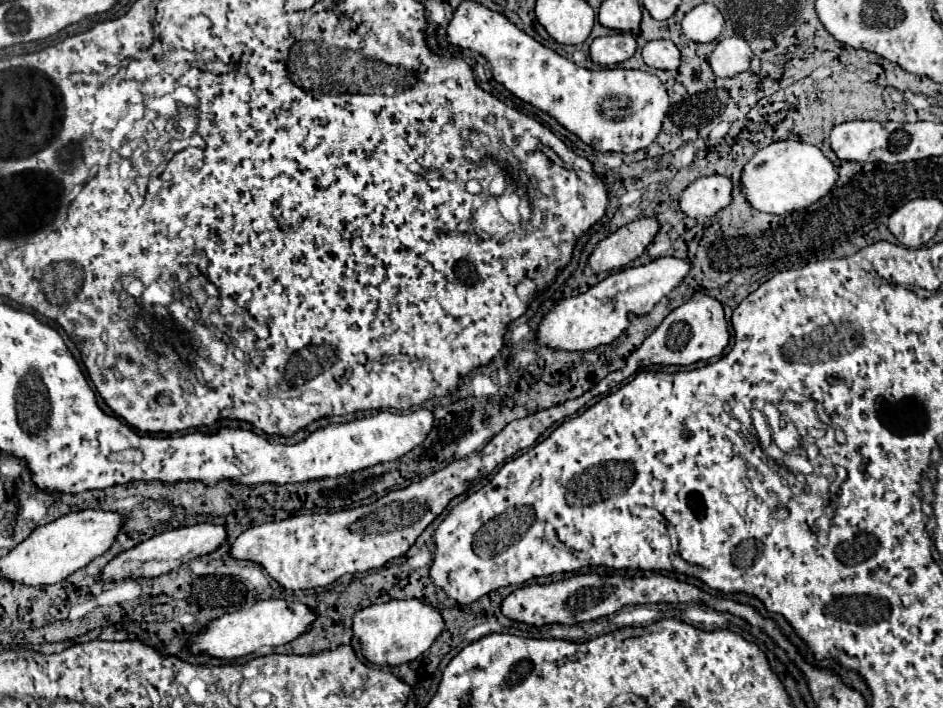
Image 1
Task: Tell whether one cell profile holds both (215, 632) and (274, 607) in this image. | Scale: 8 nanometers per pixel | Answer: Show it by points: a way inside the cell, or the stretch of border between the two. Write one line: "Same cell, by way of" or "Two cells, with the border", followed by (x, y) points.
Same cell, by way of (247, 635)

